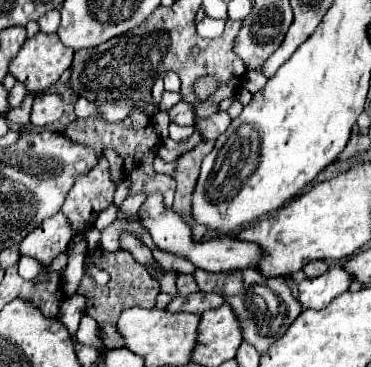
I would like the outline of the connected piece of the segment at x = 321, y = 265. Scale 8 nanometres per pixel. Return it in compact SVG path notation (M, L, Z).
M311 261L311 263L307 263L305 265L305 275L307 277L317 277L317 275L321 275L321 273L325 273L327 271L327 267L329 267L329 263L327 261Z

